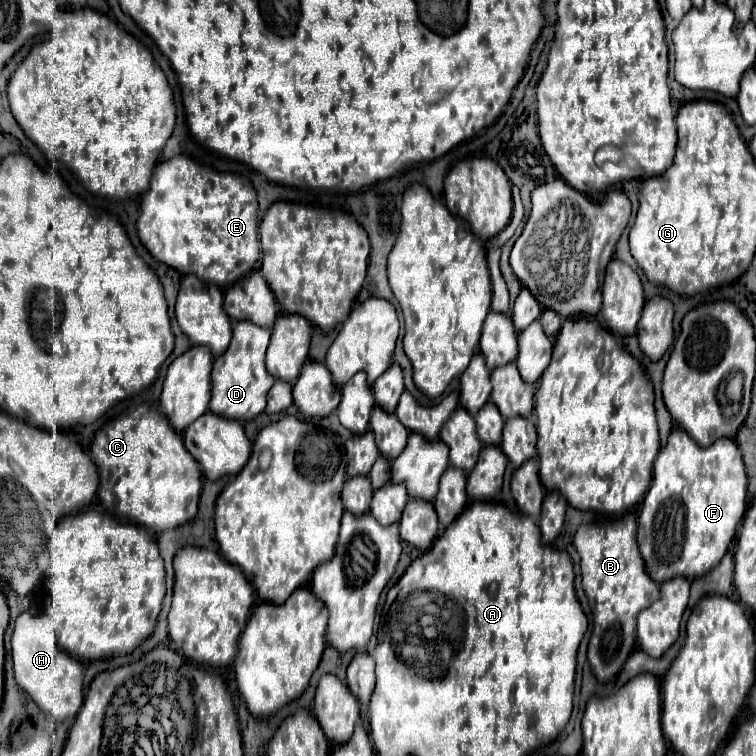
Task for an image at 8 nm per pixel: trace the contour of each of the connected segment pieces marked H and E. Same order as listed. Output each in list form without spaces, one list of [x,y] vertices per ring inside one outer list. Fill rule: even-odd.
[[[19,616],[13,632],[13,662],[15,662],[15,680],[17,684],[35,700],[35,704],[49,714],[53,720],[67,720],[75,718],[83,704],[83,666],[69,656],[65,650],[61,650],[55,642],[55,636],[51,630],[47,630],[41,622],[35,620],[35,616]]]
[[[183,154],[157,164],[137,220],[139,238],[157,260],[221,288],[255,270],[261,254],[257,228],[259,204],[253,184],[237,174],[205,168]]]

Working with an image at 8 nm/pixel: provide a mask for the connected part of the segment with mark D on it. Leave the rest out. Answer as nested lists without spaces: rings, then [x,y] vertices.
[[[251,320],[233,322],[233,338],[229,348],[215,358],[211,374],[211,402],[209,410],[221,416],[233,416],[235,420],[247,422],[265,410],[265,398],[275,384],[275,378],[267,374],[265,352],[269,346],[271,332],[253,324]]]

